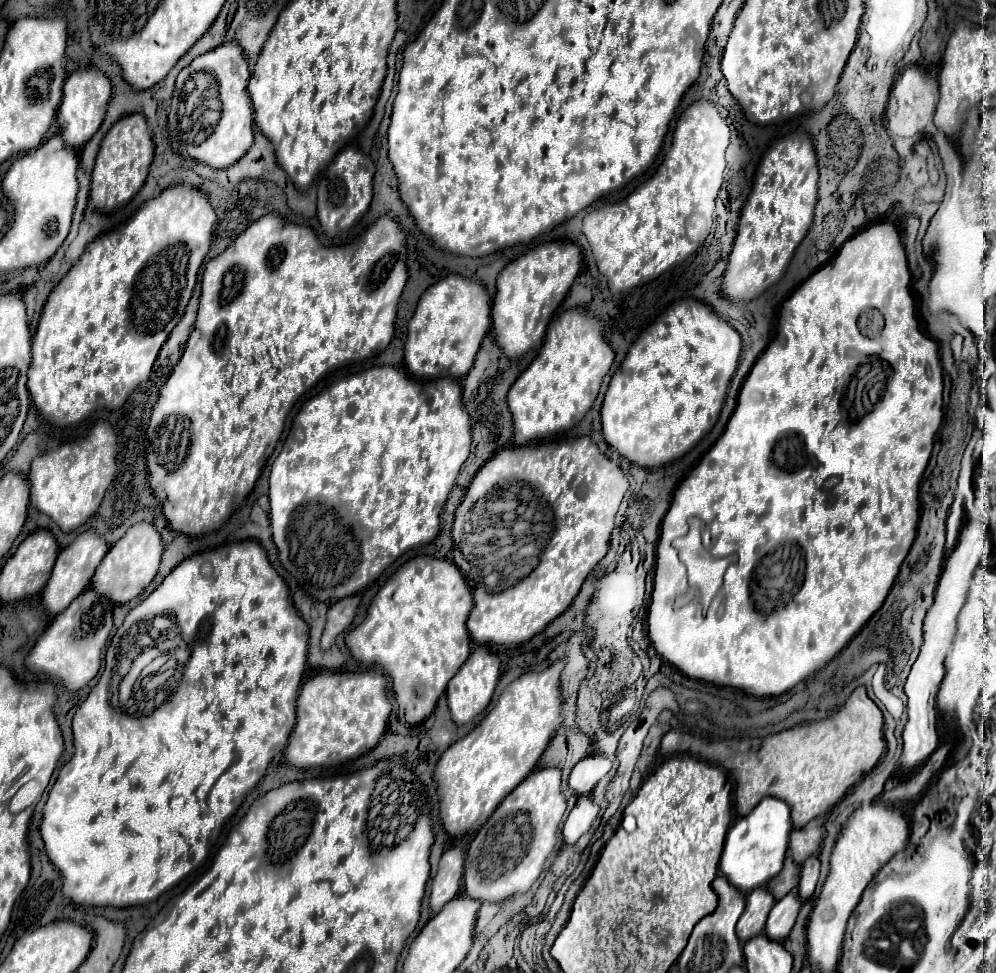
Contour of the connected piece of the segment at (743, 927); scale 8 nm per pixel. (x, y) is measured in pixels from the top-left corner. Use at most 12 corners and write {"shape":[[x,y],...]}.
{"shape":[[768,888],[746,896],[736,934],[742,942],[764,932],[774,906]]}

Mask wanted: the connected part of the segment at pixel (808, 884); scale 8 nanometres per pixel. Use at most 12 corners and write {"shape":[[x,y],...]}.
{"shape":[[820,860],[802,864],[798,896],[808,900],[818,884]]}

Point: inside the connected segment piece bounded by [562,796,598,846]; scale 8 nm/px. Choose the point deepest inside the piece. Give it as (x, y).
(579, 821)

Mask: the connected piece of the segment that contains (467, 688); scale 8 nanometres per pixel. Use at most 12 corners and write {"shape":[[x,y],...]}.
{"shape":[[482,646],[450,680],[452,720],[468,724],[486,710],[500,658]]}

